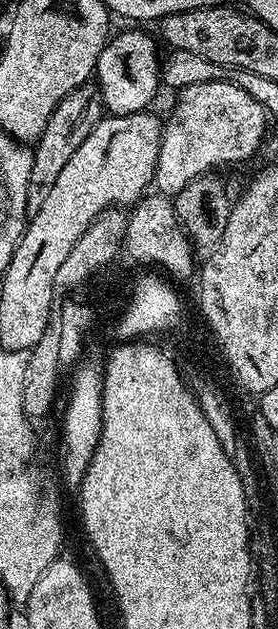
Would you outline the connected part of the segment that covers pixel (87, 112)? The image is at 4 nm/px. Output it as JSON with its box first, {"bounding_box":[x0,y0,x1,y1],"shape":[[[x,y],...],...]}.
{"bounding_box":[25,83,105,218],"shape":[[[88,83],[77,87],[53,111],[53,115],[47,121],[45,131],[39,140],[34,142],[31,158],[33,167],[29,171],[29,191],[25,193],[25,203],[27,204],[28,218],[37,215],[41,207],[45,204],[45,198],[49,196],[49,190],[53,188],[53,183],[57,183],[57,175],[61,175],[65,163],[73,159],[73,151],[89,139],[93,127],[102,121],[105,116],[103,107],[103,96],[99,93],[99,86],[95,83]]]}

